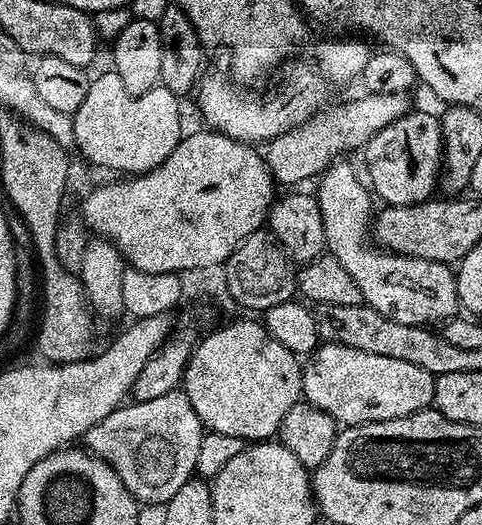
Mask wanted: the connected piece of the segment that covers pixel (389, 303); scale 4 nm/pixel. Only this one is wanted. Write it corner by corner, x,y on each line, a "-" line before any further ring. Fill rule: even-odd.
336,160
319,175
320,187
314,197
322,212
322,228
326,232
324,241
327,253
333,254
350,272
354,284
362,291
363,305
382,312
386,320
398,320
398,324
431,327
432,322
443,324
457,317
461,309
456,291
456,276
453,267
446,262
411,258
405,254
394,254
371,245
370,227
374,222
373,195
369,187
356,175
348,160

